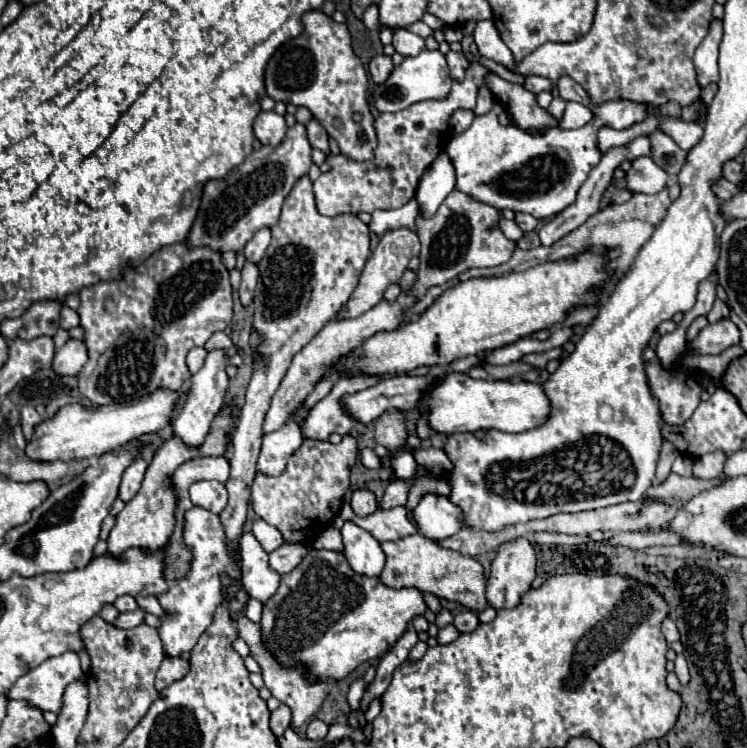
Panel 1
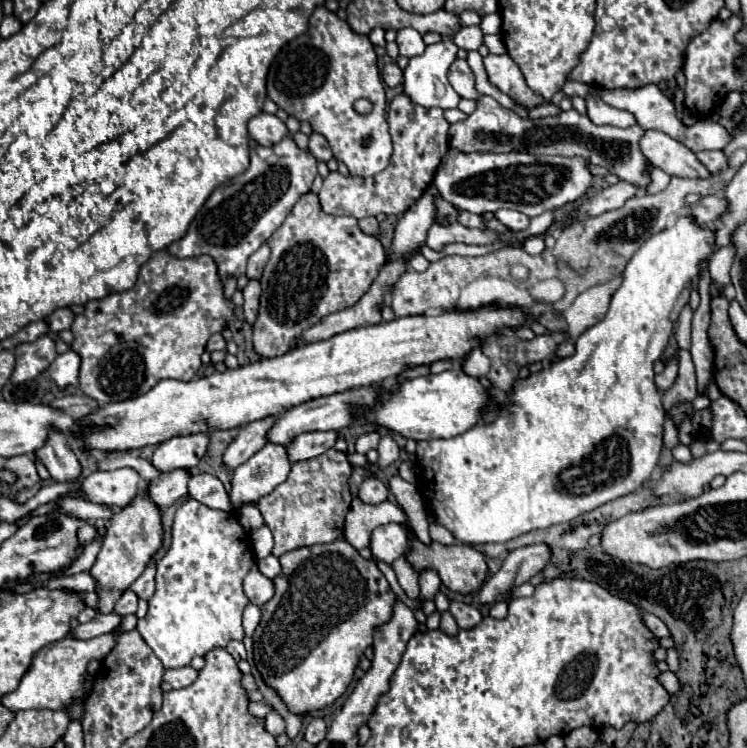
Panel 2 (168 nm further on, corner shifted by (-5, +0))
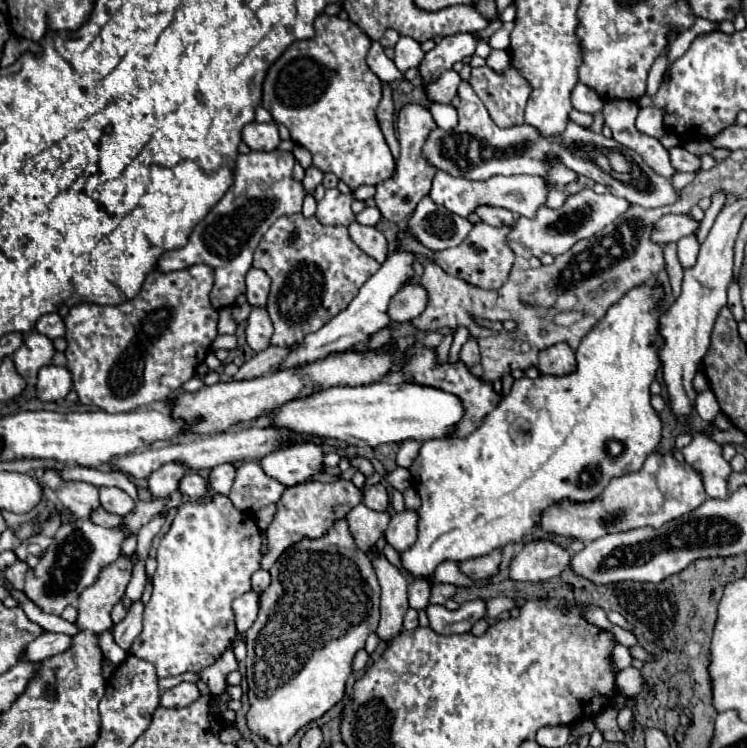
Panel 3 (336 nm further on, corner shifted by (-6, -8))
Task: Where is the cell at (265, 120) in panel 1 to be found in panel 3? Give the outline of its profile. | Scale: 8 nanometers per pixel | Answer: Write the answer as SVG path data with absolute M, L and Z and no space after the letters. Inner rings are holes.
M252 121L242 129L242 141L252 151L274 151L280 143L278 127L276 127L276 123L256 123L256 121Z

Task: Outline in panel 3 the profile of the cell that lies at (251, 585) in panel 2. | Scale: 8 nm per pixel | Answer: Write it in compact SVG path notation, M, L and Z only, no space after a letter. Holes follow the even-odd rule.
M248 591L242 597L238 597L232 603L232 611L234 611L234 621L236 621L238 633L244 633L256 621L256 615L258 615L258 593Z

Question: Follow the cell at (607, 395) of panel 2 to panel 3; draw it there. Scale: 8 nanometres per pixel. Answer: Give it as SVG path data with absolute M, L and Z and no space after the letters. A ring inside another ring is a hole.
M644 285L644 287L632 289L630 293L626 293L626 297L622 297L622 301L618 301L618 305L612 305L608 309L606 317L602 321L598 321L598 325L582 339L582 343L576 351L578 369L574 373L564 375L564 377L540 375L538 379L528 379L528 377L516 379L510 393L502 397L498 407L492 409L482 419L482 425L476 427L476 431L472 431L468 437L464 437L464 439L444 437L444 439L432 439L432 441L422 443L420 453L410 467L410 473L414 475L414 481L416 481L416 491L420 493L420 499L422 499L422 507L418 509L422 521L418 523L418 541L410 549L400 553L400 561L402 561L404 571L408 571L414 579L424 579L424 577L430 577L434 573L434 569L446 559L462 563L462 561L472 559L472 557L488 555L494 549L504 547L508 541L518 541L524 533L534 531L538 525L538 517L540 517L542 509L558 503L564 497L572 499L572 501L592 501L608 485L610 477L620 477L622 473L632 473L632 471L638 471L642 467L642 461L646 461L646 457L658 447L660 433L662 433L662 423L650 405L650 383L654 381L656 371L660 367L658 357L654 357L654 349L650 349L650 337L654 337L654 321L658 321L658 313L660 313L658 303L662 297L664 297L662 287L646 287Z

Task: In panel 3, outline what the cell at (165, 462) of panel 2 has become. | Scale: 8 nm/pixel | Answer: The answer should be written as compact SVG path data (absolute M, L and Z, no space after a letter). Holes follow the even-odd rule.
M162 465L162 469L156 469L148 477L148 491L152 493L152 497L160 499L174 493L178 489L178 481L184 475L184 471L186 469L182 469L182 465Z

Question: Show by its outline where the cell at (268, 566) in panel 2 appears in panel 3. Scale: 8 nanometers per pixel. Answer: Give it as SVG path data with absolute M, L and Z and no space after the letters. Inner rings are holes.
M258 569L258 571L252 575L250 583L252 583L252 591L262 593L262 591L270 585L270 573L268 573L268 571L264 571L264 569Z

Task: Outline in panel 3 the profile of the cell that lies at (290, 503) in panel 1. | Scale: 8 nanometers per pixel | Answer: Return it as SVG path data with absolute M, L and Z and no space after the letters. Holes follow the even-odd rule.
M336 481L336 483L306 483L306 485L294 485L288 487L280 501L278 501L278 513L274 515L272 523L266 529L266 539L268 539L268 551L262 555L260 567L270 569L274 561L280 557L284 549L294 545L294 541L300 541L302 537L322 537L334 521L344 519L344 515L350 513L358 503L362 501L360 489L356 489L350 481Z

